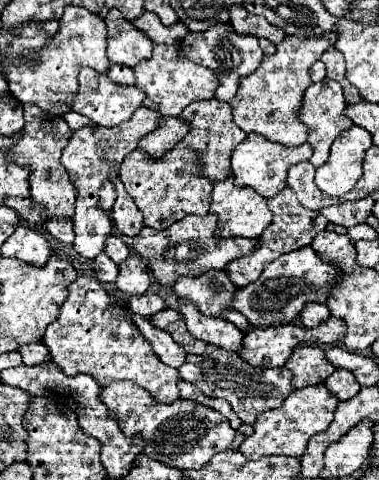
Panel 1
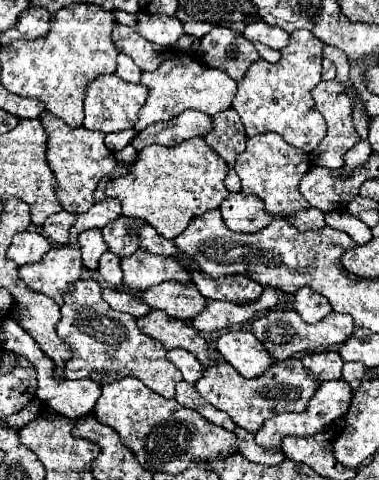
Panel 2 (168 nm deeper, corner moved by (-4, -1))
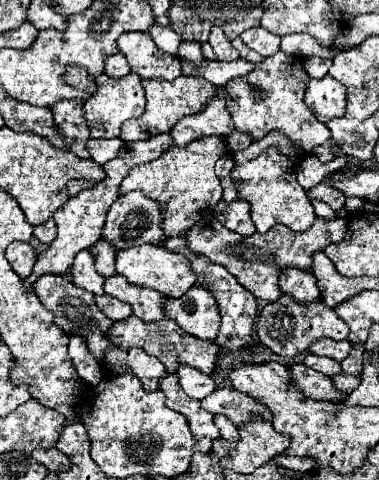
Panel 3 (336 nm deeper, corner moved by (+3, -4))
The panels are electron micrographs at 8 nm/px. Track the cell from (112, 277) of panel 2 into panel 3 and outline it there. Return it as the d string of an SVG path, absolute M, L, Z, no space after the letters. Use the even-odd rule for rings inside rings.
M103 238L91 246L95 268L105 278L115 274L115 252L115 246L111 246L111 242L105 242Z

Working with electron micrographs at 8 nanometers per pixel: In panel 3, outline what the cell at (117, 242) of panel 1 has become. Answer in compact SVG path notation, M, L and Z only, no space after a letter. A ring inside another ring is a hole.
M129 192L115 200L111 210L107 212L107 222L103 226L103 238L111 242L117 250L125 250L137 244L155 244L165 242L165 234L161 234L161 206L151 198L145 198L141 192Z

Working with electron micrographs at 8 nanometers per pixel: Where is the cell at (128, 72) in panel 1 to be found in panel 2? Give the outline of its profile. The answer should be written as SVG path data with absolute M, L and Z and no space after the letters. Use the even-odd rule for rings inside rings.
M118 55L118 69L116 69L116 75L128 83L138 83L140 81L140 75L142 71L134 65L134 61L126 55Z

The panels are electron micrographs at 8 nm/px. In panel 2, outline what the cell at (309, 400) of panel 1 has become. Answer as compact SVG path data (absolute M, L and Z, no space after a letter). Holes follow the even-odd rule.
M338 379L338 381L324 381L316 393L312 395L312 399L308 401L308 407L302 413L284 413L284 415L276 415L272 419L268 419L260 431L256 433L256 443L268 451L272 449L282 449L282 439L284 437L308 437L308 435L316 435L320 433L326 425L334 423L336 419L344 417L348 413L352 401L352 389L348 387L346 381Z

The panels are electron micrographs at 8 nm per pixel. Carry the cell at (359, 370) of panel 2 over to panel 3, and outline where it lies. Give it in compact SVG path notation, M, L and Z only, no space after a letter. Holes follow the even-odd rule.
M353 344L353 354L349 354L349 358L341 362L343 374L361 374L363 368L361 356L363 356L363 344Z

